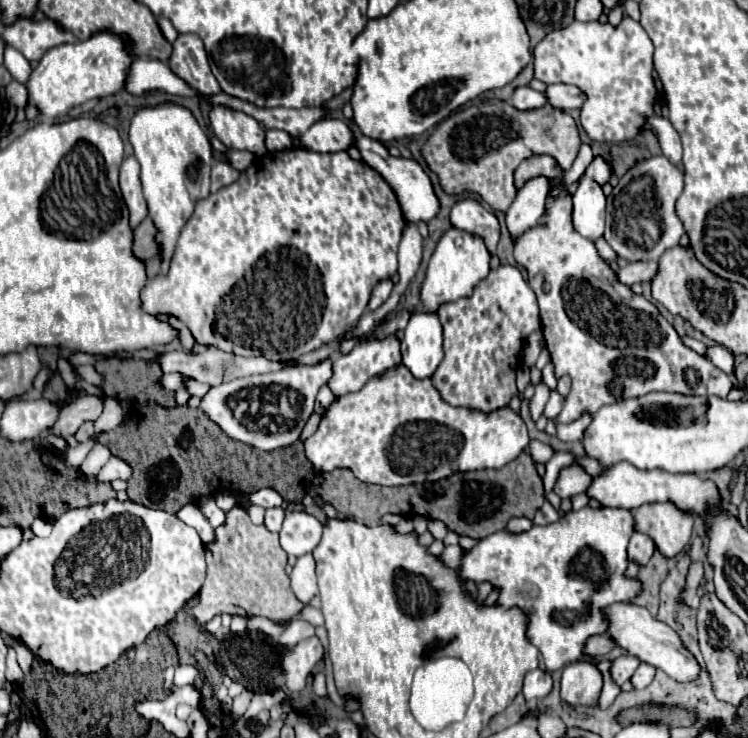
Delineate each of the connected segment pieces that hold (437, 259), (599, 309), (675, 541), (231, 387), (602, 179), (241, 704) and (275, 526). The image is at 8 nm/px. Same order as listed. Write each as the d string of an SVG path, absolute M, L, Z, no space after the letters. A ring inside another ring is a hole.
M450 227L438 241L436 251L428 263L426 279L424 279L422 293L420 293L424 309L436 311L440 303L468 297L472 289L488 275L488 271L490 271L490 253L486 251L486 243L482 243L482 237Z
M562 191L558 199L548 197L546 215L540 219L536 227L528 229L516 241L514 259L528 269L528 283L532 285L538 297L542 333L554 361L556 377L570 375L572 379L572 389L564 401L562 413L556 417L556 423L570 423L584 411L594 413L604 405L616 403L618 399L642 397L650 391L726 397L728 391L732 389L732 379L726 373L716 369L706 357L684 347L678 333L658 313L656 305L652 305L642 295L632 295L632 291L628 289L616 289L620 285L614 283L616 277L612 267L606 265L606 261L598 255L594 243L582 237L572 227L572 201L566 195L566 191Z
M646 503L634 513L636 529L650 535L660 553L678 555L690 541L694 515L674 507L674 503Z
M324 359L324 361L320 361L320 363L318 363L318 365L298 365L298 367L288 367L288 369L282 369L282 371L278 371L278 373L266 373L266 375L250 375L250 377L242 377L242 379L234 379L234 381L226 381L226 383L220 383L220 385L216 385L216 387L210 387L210 393L206 393L206 395L204 395L204 397L202 397L202 401L200 401L200 409L202 409L202 411L204 411L204 413L206 413L206 415L208 415L208 417L210 417L210 419L212 419L212 421L214 421L214 423L218 423L218 425L220 425L220 427L222 427L222 429L224 429L224 431L226 431L226 435L228 435L228 437L232 437L232 439L236 439L236 441L242 441L242 443L248 443L248 445L252 445L252 447L256 447L256 449L262 449L262 451L272 451L272 449L278 449L278 447L288 447L288 445L290 445L290 443L294 443L294 441L296 441L296 439L298 439L298 437L300 437L300 433L302 433L302 429L304 429L304 425L306 425L306 421L308 421L308 417L310 417L310 415L312 415L312 411L314 411L314 401L316 401L316 395L318 395L318 391L320 391L320 387L322 387L322 385L328 385L328 383L330 383L330 375L332 375L332 359ZM254 389L258 389L258 399L256 399L256 401L254 401L254 399L252 399L252 391L254 391Z
M596 157L592 163L590 163L590 167L586 169L586 175L588 177L592 177L592 179L596 179L600 185L604 185L608 179L610 179L610 165L602 159L602 157Z
M245 691L233 699L232 711L240 718L243 718L243 715L251 702L252 696L253 693Z
M274 507L274 509L266 509L266 519L264 519L264 525L266 525L266 527L268 527L270 531L278 533L278 531L280 531L280 527L282 527L284 515L286 515L286 511L284 511L282 507Z

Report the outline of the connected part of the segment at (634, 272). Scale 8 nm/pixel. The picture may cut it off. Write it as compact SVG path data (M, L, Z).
M636 261L636 263L628 263L622 269L616 269L616 277L622 285L634 285L634 283L642 283L642 281L650 281L656 275L656 261Z

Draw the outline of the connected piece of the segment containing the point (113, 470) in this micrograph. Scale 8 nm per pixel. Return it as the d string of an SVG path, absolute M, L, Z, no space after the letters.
M110 457L110 461L100 469L100 473L96 475L98 481L114 481L114 479L124 479L128 481L132 475L130 465L124 459L118 457Z

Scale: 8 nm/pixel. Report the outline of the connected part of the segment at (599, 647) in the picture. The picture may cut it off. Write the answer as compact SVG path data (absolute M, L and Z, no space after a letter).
M602 633L602 635L594 635L594 637L590 637L588 639L588 643L586 643L586 653L590 655L590 657L602 657L602 655L608 655L612 649L616 649L618 645L614 643L614 639L610 639L610 635L608 633Z

